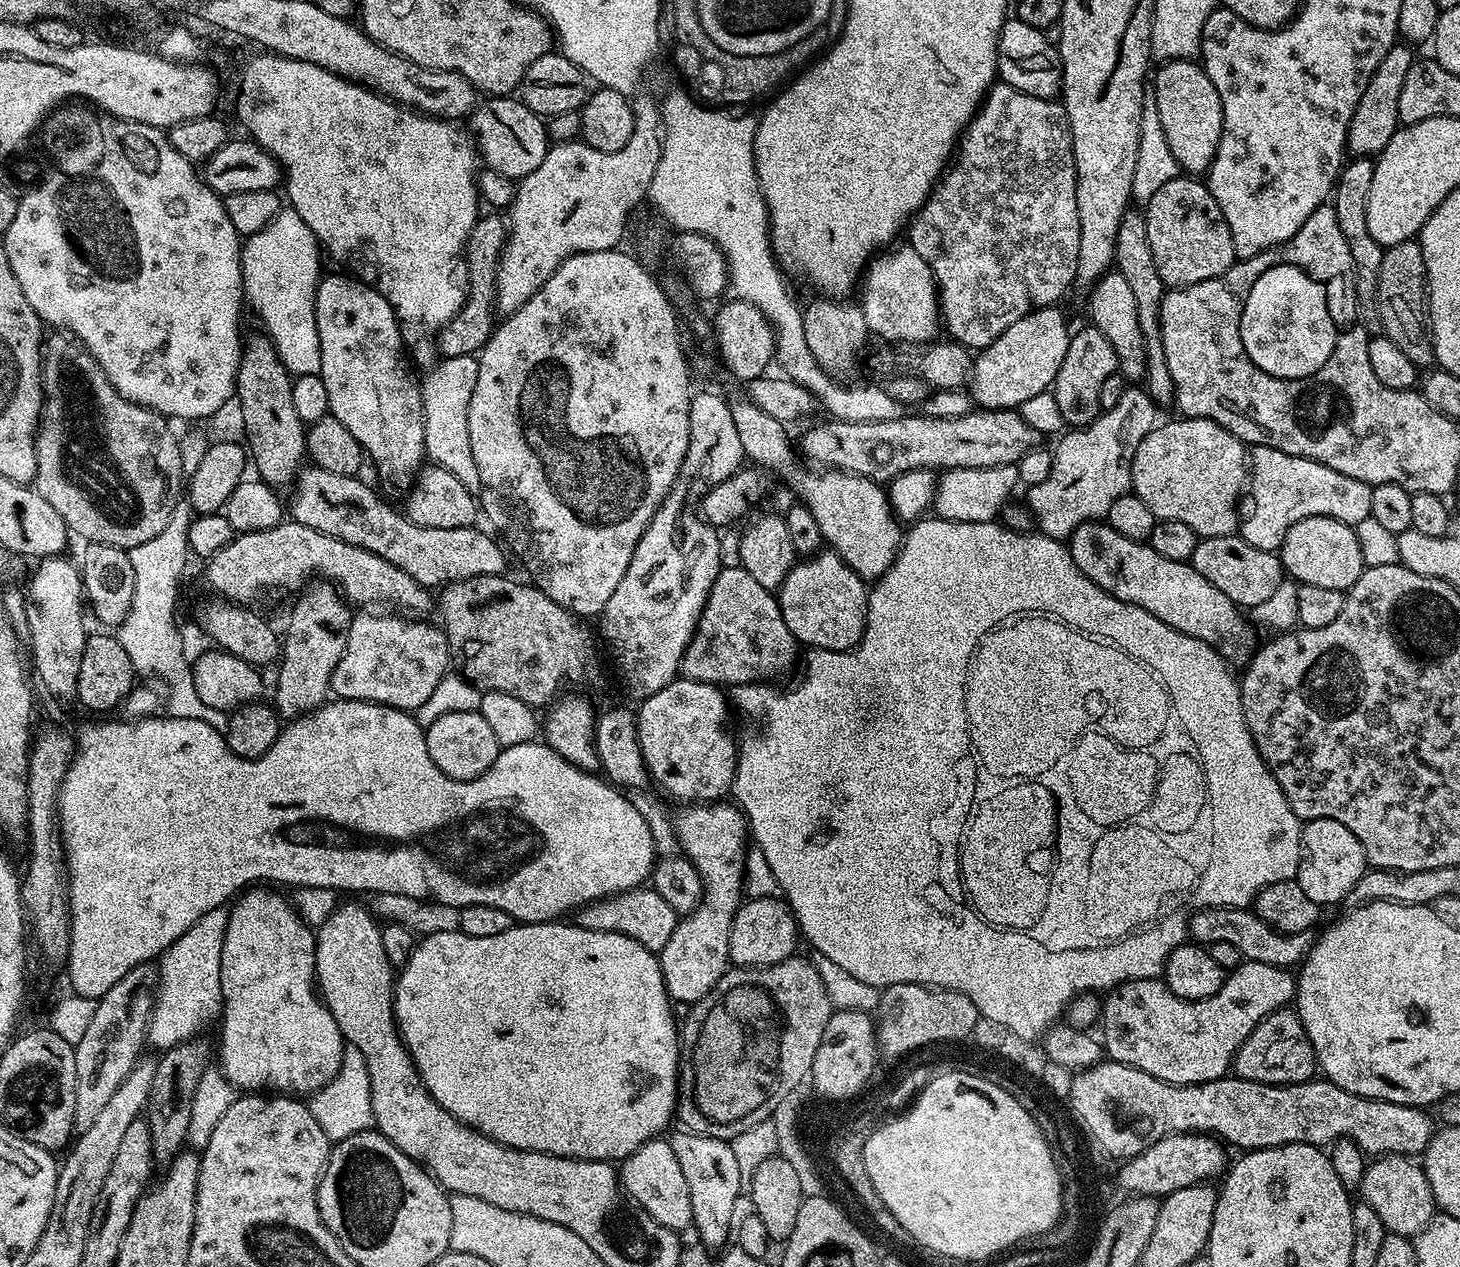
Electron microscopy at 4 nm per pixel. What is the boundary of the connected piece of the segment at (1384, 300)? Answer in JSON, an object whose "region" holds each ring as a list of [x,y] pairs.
{"region":[[[1419,239],[1389,244],[1384,249],[1382,270],[1378,270],[1376,308],[1380,312],[1380,328],[1414,362],[1417,369],[1428,370],[1436,364],[1432,345],[1432,329],[1428,318],[1428,279]]]}

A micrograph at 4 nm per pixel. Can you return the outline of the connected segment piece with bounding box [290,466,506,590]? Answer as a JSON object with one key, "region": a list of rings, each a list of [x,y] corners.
{"region":[[[305,467],[291,489],[291,519],[347,544],[370,550],[370,554],[378,554],[386,562],[398,566],[398,570],[406,570],[414,582],[429,590],[475,576],[505,575],[505,549],[499,543],[496,545],[486,533],[479,532],[479,527],[438,530],[434,526],[418,526],[403,511],[395,512],[360,479],[359,475],[330,474],[330,470]]]}

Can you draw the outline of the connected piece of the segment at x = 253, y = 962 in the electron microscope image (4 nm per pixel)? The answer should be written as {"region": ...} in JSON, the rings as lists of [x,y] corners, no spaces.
{"region":[[[268,886],[249,887],[231,905],[228,913],[221,956],[223,1009],[222,1019],[219,1021],[218,1068],[237,1089],[247,1090],[252,1094],[267,1090],[272,1094],[308,1098],[336,1077],[344,1057],[346,1041],[338,1030],[338,1022],[334,1022],[332,1011],[324,1005],[314,987],[316,938],[313,929],[305,923],[293,901],[276,892],[279,891]]]}

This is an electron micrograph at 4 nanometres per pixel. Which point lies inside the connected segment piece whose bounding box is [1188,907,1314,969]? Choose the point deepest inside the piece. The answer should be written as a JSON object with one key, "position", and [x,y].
{"position":[1242,927]}

